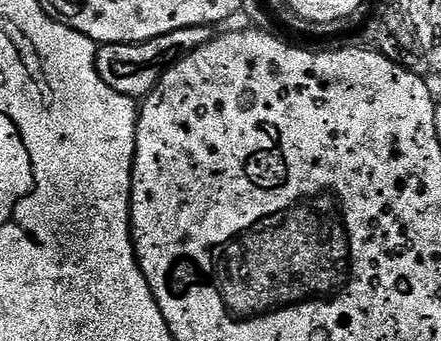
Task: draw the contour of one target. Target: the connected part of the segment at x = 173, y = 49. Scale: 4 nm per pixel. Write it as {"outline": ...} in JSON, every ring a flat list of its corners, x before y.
{"outline":[[198,25,185,27,181,31,173,31,169,35,161,35,157,39,149,39,141,43,117,43,116,45,100,45,97,49,95,62,97,71,113,91,126,97,142,99,152,93,157,83,175,62,185,59,193,51,205,47,216,37,217,33,212,26]]}

